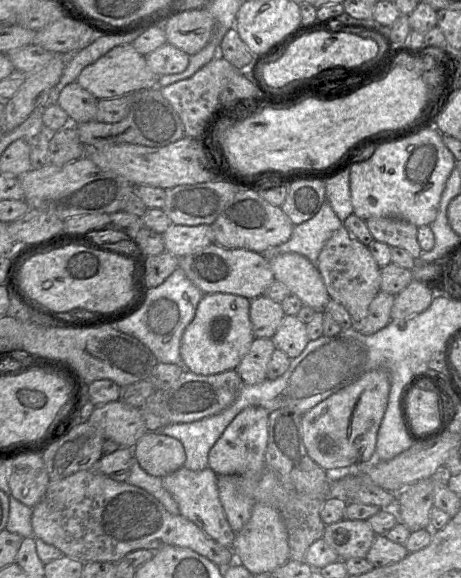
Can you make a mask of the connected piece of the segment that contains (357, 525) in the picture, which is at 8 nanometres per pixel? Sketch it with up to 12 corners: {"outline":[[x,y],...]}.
{"outline":[[366,521],[326,525],[340,560],[365,558],[375,536]]}

